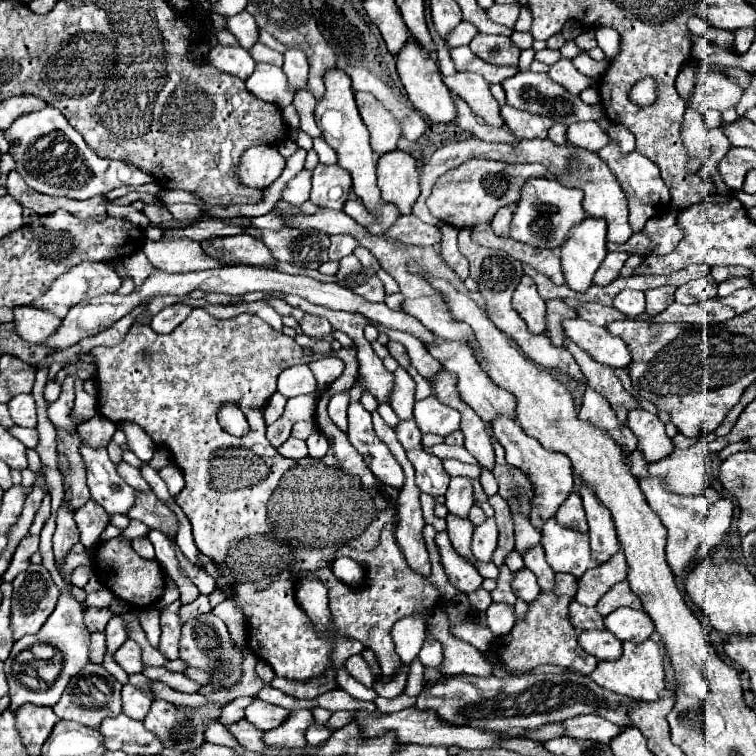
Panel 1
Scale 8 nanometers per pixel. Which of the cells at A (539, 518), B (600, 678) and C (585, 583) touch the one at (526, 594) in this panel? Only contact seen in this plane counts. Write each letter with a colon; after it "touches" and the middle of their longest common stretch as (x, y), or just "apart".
A: apart
B: apart
C: apart

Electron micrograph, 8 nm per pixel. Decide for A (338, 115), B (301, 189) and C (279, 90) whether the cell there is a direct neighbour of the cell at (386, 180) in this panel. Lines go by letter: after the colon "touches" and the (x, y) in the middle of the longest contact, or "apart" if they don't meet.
A: touches (376, 180)
B: apart
C: apart

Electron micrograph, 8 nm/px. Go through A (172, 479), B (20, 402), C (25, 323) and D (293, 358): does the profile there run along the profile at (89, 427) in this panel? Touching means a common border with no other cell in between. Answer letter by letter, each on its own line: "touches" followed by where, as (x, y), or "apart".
A: apart
B: apart
C: apart
D: touches (108, 418)

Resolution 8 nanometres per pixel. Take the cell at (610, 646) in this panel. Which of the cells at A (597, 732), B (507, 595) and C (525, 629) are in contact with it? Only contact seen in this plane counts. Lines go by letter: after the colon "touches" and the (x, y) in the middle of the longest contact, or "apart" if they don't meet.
A: apart
B: apart
C: touches (584, 650)

